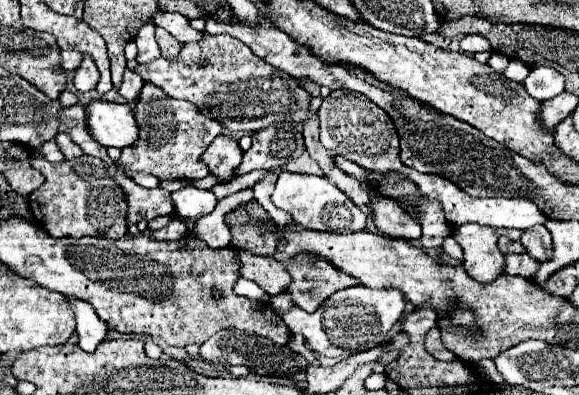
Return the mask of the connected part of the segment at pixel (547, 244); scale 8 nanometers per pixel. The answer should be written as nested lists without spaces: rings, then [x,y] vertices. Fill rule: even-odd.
[[[538,224],[538,226],[532,226],[528,228],[522,238],[520,238],[522,246],[526,248],[526,252],[538,260],[538,262],[544,262],[546,258],[552,258],[552,236],[550,232],[546,230],[546,226]]]

